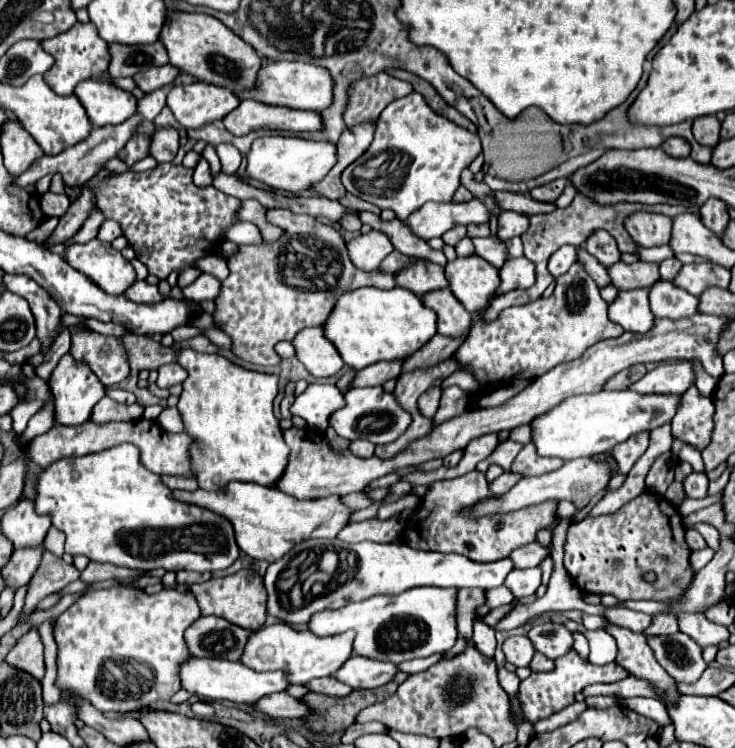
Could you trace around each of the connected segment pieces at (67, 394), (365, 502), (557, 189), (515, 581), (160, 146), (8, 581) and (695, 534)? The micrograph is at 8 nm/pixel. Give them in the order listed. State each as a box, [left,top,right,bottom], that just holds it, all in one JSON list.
[[49,353,105,425],[345,493,371,511],[529,179,569,203],[505,567,541,597],[149,127,179,163],[1,545,45,591],[685,529,707,551]]

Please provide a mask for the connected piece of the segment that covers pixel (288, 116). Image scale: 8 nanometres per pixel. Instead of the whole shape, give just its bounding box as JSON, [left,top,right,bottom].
[225,99,321,135]

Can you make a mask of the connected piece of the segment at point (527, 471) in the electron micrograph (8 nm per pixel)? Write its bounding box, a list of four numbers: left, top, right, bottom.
[511,443,563,475]

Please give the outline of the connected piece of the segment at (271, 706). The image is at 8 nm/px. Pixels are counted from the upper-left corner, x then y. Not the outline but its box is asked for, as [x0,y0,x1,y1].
[251,693,309,719]

